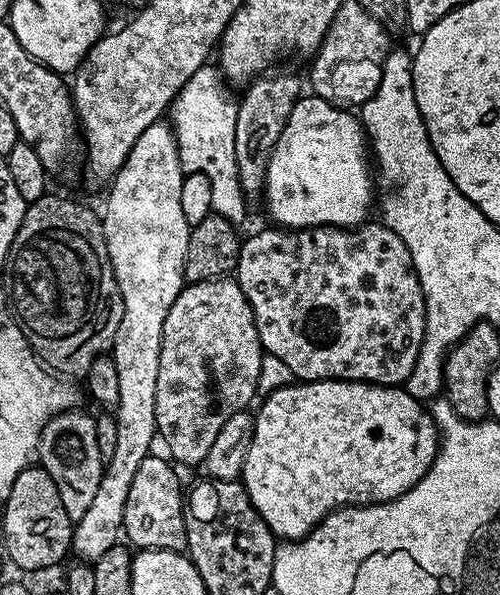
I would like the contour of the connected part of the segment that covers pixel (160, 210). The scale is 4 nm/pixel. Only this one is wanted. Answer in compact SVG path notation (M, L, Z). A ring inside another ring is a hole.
M168 122L153 123L143 133L139 133L139 141L127 153L123 165L117 170L108 184L109 200L105 203L101 228L105 230L105 244L109 260L113 266L113 275L117 278L117 287L121 290L123 301L123 321L119 321L119 329L113 338L111 357L115 361L115 373L119 373L119 405L115 408L117 429L119 431L115 444L115 453L111 461L105 463L105 472L99 481L99 490L91 500L87 513L79 517L73 524L72 554L81 561L96 561L107 553L107 549L118 546L125 525L125 506L127 493L131 493L131 480L134 479L139 465L154 450L153 439L158 438L155 421L155 385L159 381L159 349L163 337L163 321L167 321L167 313L171 313L171 305L175 305L175 297L179 297L185 281L185 258L191 227L183 217L180 205L180 194L186 172L181 169L179 149L173 136L172 126Z

